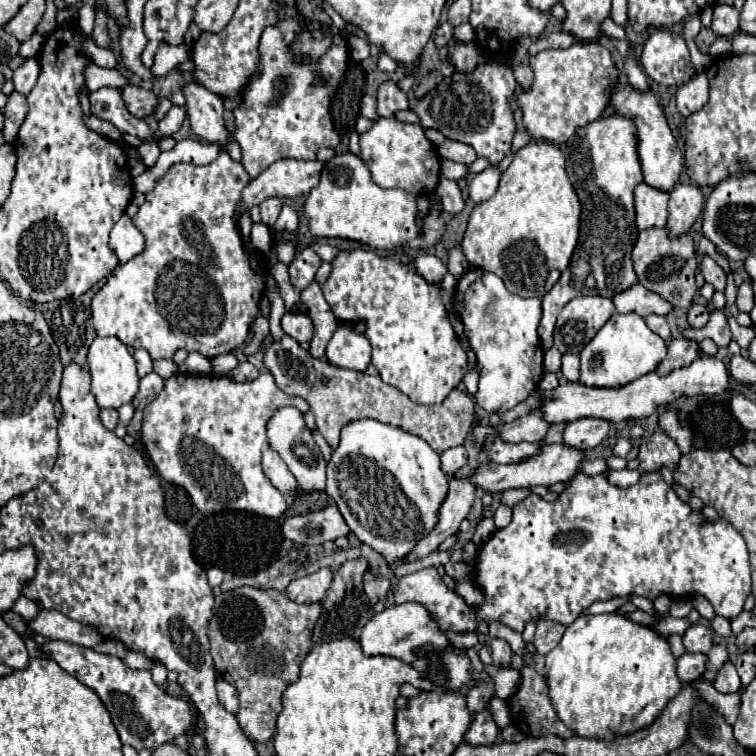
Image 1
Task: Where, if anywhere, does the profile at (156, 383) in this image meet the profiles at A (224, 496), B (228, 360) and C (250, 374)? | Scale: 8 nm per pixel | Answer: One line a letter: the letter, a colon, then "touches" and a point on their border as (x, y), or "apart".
A: touches (155, 396)
B: apart
C: apart

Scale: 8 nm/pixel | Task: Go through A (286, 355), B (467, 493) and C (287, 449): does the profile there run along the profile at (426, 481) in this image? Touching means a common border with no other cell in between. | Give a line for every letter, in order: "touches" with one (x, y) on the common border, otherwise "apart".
A: touches (388, 424)
B: touches (435, 524)
C: touches (325, 476)

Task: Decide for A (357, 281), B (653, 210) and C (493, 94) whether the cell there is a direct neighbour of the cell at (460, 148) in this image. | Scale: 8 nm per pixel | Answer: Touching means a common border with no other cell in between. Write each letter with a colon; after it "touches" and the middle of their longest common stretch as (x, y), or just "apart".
A: apart
B: apart
C: touches (464, 142)

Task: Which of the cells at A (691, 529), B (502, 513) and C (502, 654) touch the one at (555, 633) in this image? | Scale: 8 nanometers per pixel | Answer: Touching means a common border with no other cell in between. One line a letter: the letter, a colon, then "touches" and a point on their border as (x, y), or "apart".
A: touches (552, 622)
B: apart
C: apart

